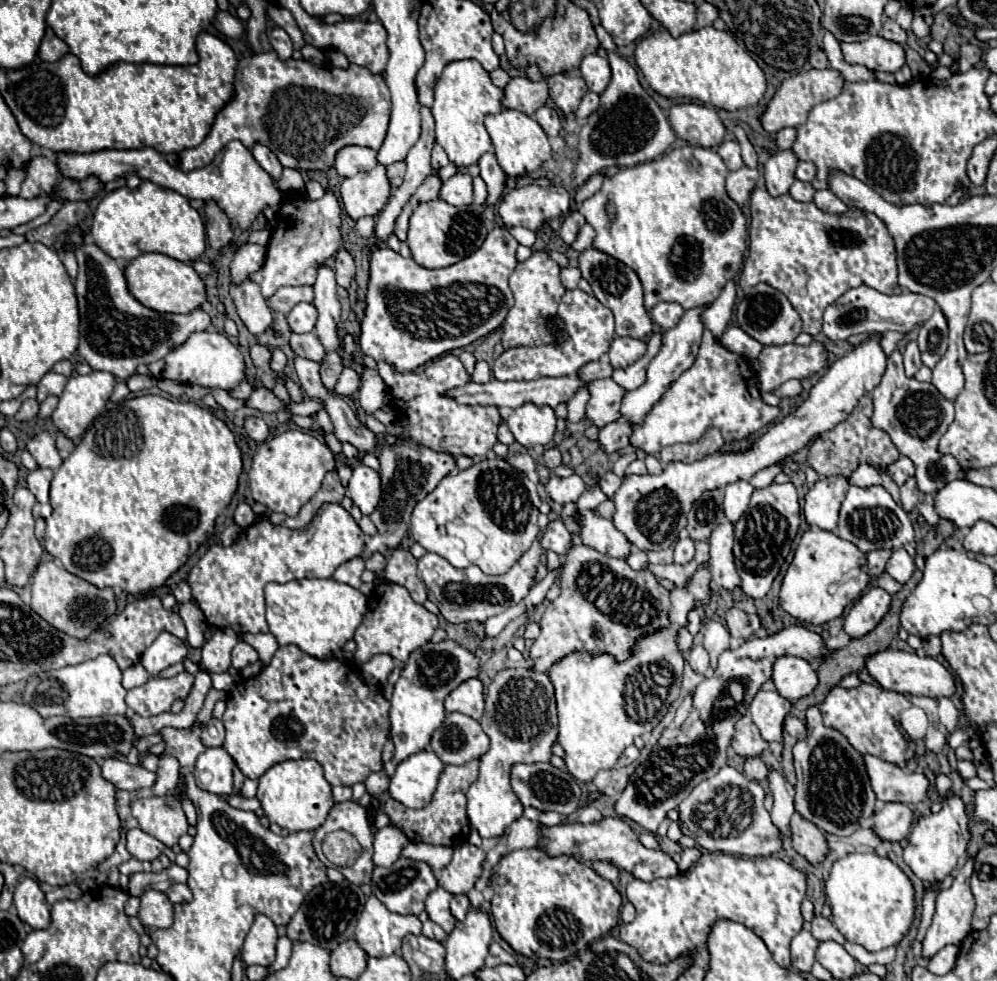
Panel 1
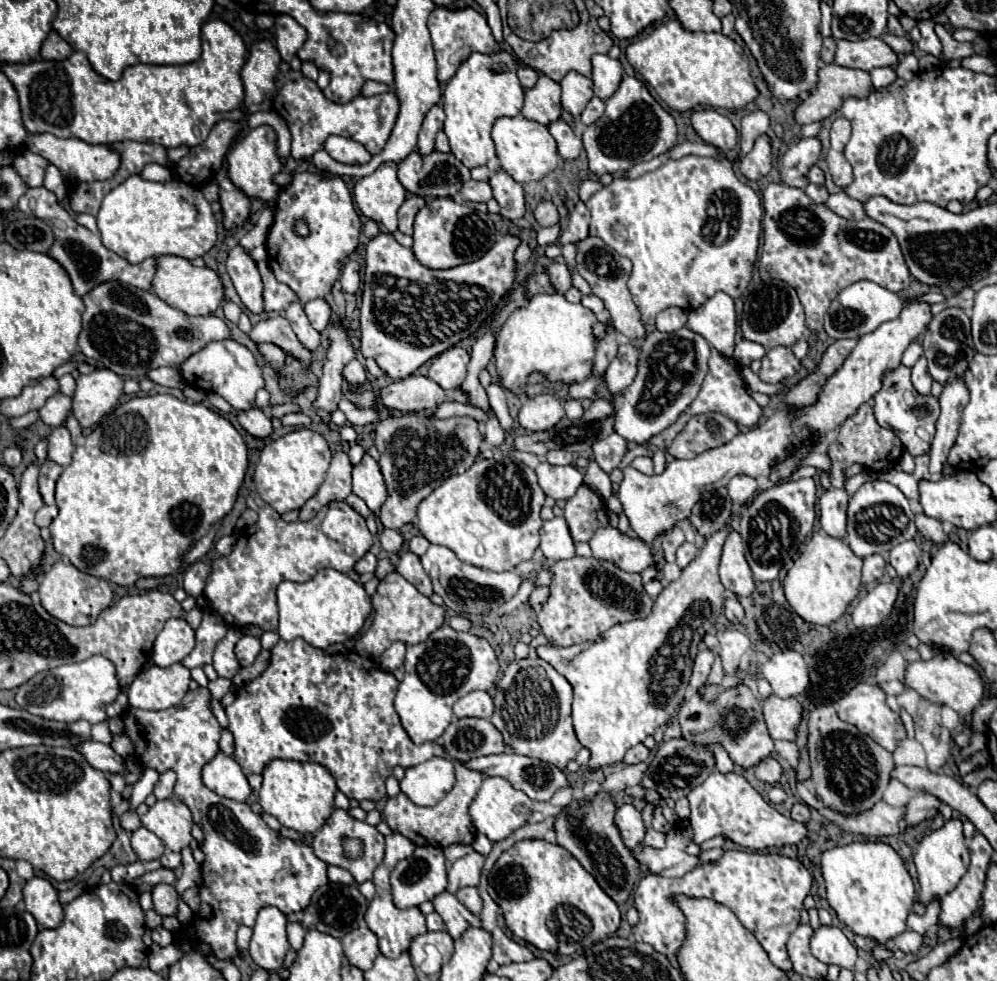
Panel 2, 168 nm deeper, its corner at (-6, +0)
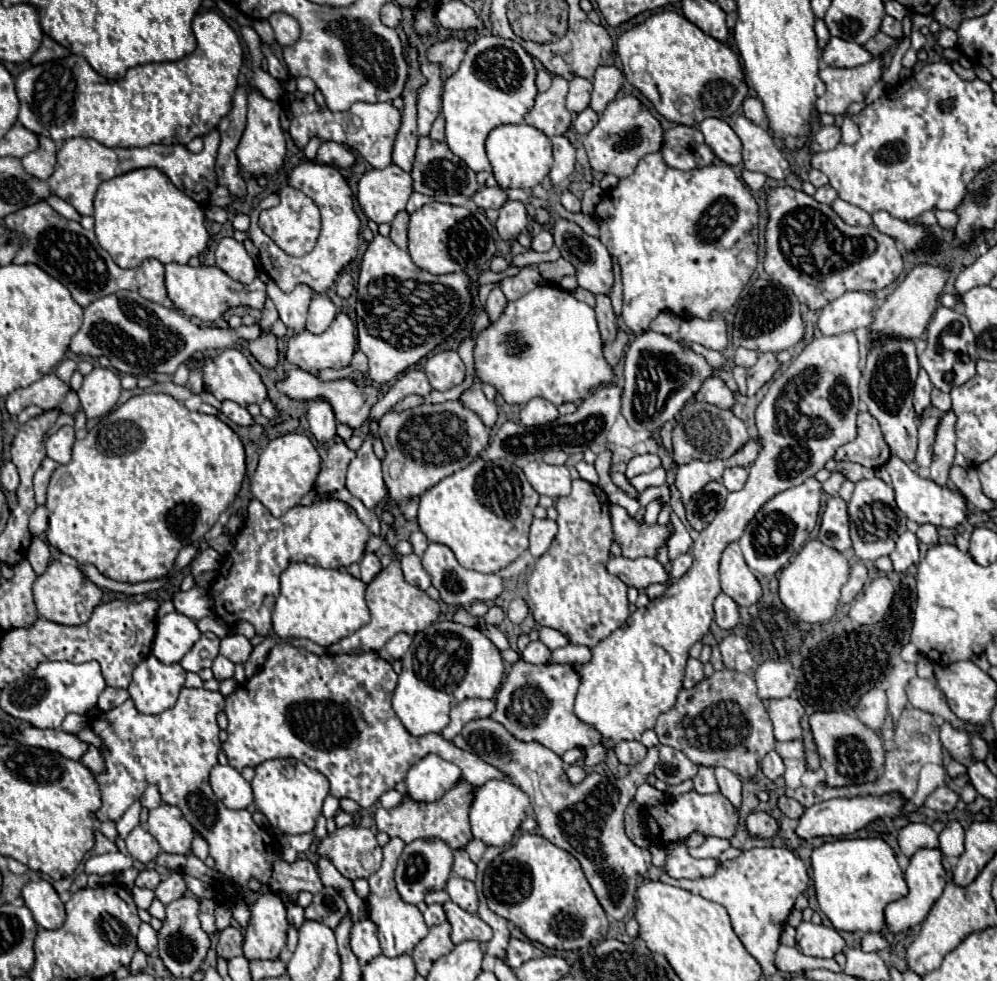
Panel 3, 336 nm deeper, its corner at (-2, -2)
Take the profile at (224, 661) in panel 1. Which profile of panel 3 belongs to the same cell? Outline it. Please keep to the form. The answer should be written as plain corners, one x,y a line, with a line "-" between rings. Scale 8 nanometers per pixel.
217,655
215,657
215,661
213,661
213,675
215,675
215,679
217,681
225,681
225,679
231,679
233,677
233,669
235,669
235,665
227,659
227,657
223,657
223,655

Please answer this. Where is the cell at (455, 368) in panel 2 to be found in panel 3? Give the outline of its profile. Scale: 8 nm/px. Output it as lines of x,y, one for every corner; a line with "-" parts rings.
439,351
425,363
425,373
433,389
449,391
465,377
465,363
457,351

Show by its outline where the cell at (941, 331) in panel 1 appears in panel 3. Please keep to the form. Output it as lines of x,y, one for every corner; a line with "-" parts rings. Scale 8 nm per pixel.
937,307
933,319
927,325
927,349
919,357
921,367
929,373
931,383
939,387
941,391
949,393
953,387
963,385
971,377
975,377
975,361
977,361
977,351
975,351
975,335
969,329
969,321
961,311
947,309
947,307

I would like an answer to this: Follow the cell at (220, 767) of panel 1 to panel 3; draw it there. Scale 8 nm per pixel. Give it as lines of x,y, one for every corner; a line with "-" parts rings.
215,765
211,771
211,787
215,795
229,809
247,809
253,803
251,783
241,777
241,773
231,765

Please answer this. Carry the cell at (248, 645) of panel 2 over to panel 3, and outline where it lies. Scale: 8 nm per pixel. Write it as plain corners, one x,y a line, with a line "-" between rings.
229,635
229,637
221,639
221,655
231,659
233,663
245,663
249,659
251,651
253,651
253,647
251,647
249,639
243,635

